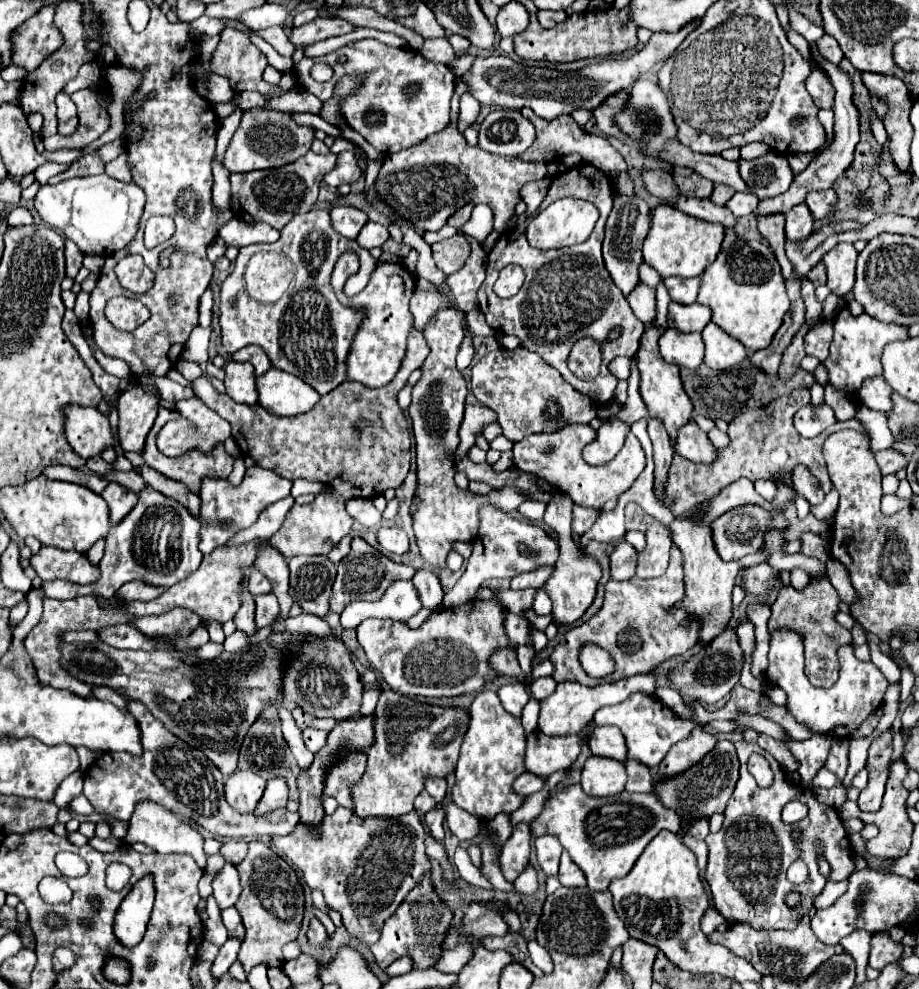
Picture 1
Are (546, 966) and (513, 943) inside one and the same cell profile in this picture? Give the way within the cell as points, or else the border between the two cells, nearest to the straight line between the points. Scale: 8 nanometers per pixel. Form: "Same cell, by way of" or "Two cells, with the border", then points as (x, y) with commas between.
Two cells, with the border (528, 941), (527, 948), (530, 957), (534, 962), (534, 965), (536, 965), (536, 967), (539, 967), (545, 974)

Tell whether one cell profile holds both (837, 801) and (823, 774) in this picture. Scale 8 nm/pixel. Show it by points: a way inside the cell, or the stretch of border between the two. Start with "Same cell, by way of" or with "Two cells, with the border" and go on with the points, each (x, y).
Two cells, with the border (814, 790), (821, 788), (832, 788), (835, 786), (840, 786), (841, 784)

